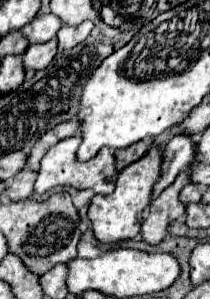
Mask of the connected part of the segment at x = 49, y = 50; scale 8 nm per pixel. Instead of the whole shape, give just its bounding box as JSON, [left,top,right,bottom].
[23,37,57,71]

